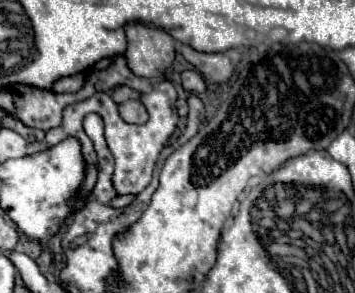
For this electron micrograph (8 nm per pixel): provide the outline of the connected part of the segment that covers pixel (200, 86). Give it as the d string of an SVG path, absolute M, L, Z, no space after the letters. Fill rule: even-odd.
M183 71L181 81L183 81L185 91L189 91L189 93L203 93L207 89L203 75L197 73L197 71Z

